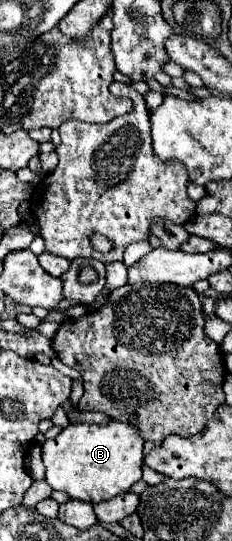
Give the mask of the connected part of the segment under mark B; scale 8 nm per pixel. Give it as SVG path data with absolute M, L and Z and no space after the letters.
M111 419L101 425L75 423L65 427L55 439L47 439L41 447L45 463L45 479L55 491L69 493L71 499L99 503L129 491L141 479L143 437L133 423Z

